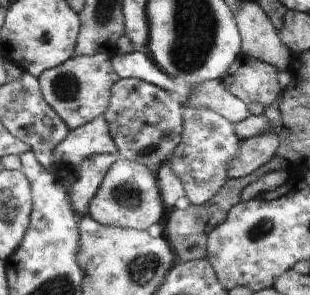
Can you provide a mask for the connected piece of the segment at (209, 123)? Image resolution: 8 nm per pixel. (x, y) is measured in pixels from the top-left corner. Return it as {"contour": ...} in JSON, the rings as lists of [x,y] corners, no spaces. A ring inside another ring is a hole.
{"contour":[[[186,104],[183,109],[181,142],[173,150],[171,168],[183,184],[190,204],[204,205],[209,202],[228,180],[227,170],[239,150],[239,138],[235,136],[234,124],[209,108],[195,108]]]}

